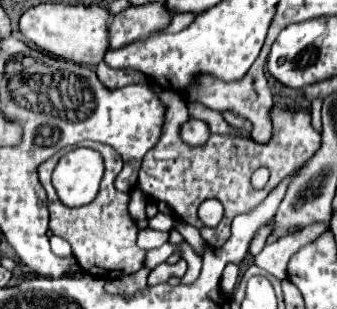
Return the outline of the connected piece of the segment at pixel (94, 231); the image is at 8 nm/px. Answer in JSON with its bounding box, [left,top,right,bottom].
[38,141,146,279]

